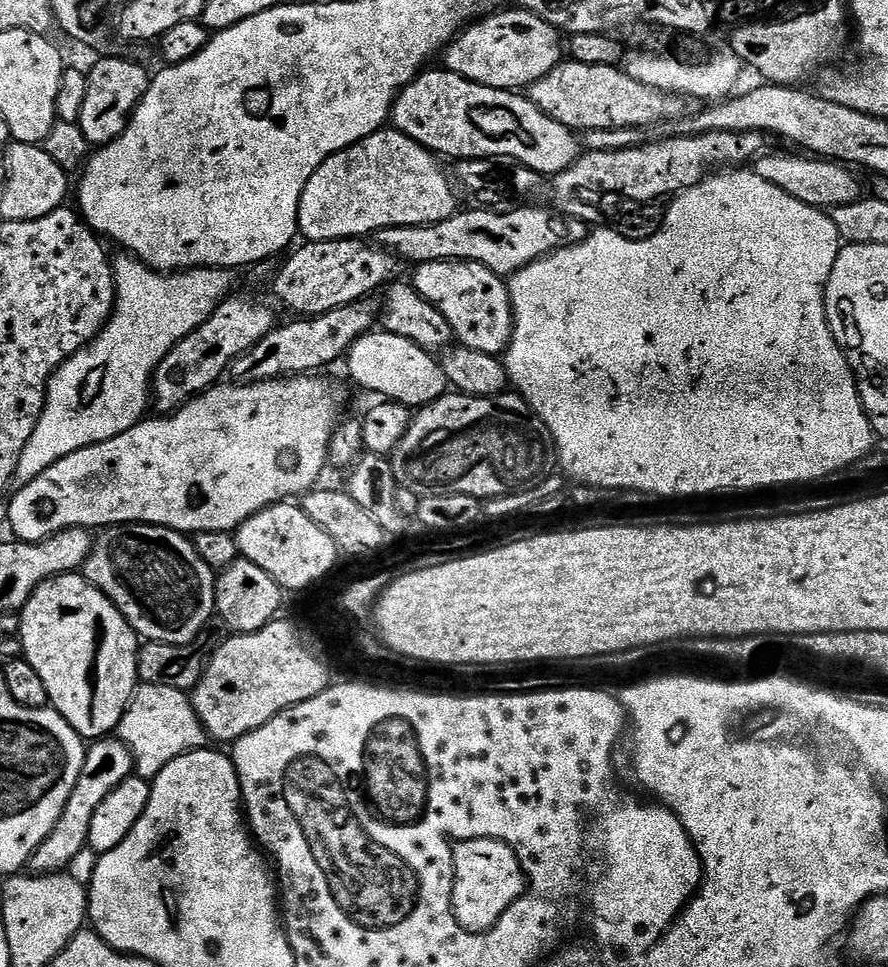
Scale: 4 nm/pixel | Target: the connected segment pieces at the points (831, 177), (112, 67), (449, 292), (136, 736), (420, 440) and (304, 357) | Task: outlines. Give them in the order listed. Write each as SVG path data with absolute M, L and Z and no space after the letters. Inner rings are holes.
M769 150L754 161L754 171L766 182L774 182L778 190L786 190L798 202L806 202L810 206L821 210L831 210L838 206L858 202L864 195L864 188L855 176L851 167L834 160L817 158L811 154L796 154L791 156L788 152L775 152Z
M100 60L88 72L86 102L78 121L82 134L94 146L103 146L126 130L133 110L140 105L150 83L150 72L132 60Z
M443 260L421 264L410 283L423 300L428 300L446 318L453 337L463 347L482 354L503 357L512 341L514 313L505 277L486 266L469 260Z
M146 683L137 687L128 709L122 714L120 725L116 727L115 735L130 750L135 775L149 782L155 780L167 764L174 762L174 758L187 752L197 752L210 740L188 692L174 686Z
M455 390L449 391L443 396L439 396L434 403L426 404L411 417L406 434L402 442L393 450L390 457L390 463L394 470L394 478L399 487L413 491L418 497L440 496L440 495L470 495L479 499L481 502L487 502L496 499L497 496L513 496L519 492L530 490L538 486L543 480L554 472L554 461L556 460L556 446L552 442L550 430L532 413L532 407L526 403L519 394L501 394L499 396L467 396Z
M371 299L356 300L346 306L338 306L321 316L293 319L293 324L281 323L272 329L258 346L228 366L227 375L238 384L257 384L290 376L315 373L336 359L347 357L352 344L358 338L373 331L378 324L378 308Z

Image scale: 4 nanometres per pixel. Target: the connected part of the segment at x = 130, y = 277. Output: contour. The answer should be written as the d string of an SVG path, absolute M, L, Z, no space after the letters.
M120 254L117 260L115 257L112 277L116 283L116 306L112 316L104 329L82 350L75 352L50 378L44 409L40 411L30 440L18 458L15 483L23 486L34 482L34 478L54 466L54 462L86 446L118 438L118 434L141 423L146 416L144 411L150 408L152 375L156 367L178 342L182 342L182 338L186 338L186 334L198 330L198 326L202 326L202 322L214 314L218 305L228 299L233 291L232 276L233 273L226 268L190 268L187 272L165 274L140 263L131 255Z

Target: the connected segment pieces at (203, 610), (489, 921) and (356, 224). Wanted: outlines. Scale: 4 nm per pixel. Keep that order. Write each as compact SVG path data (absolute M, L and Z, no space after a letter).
M121 524L103 529L95 537L92 552L86 558L82 569L85 580L89 580L123 614L129 626L136 631L137 636L154 644L189 644L189 642L209 627L208 619L213 619L216 610L216 577L217 573L202 558L198 558L195 543L185 533L175 532L172 528L162 528L158 524Z
M468 839L453 847L452 913L468 933L484 935L492 929L512 902L523 896L528 879L515 847L498 839Z
M388 126L370 134L354 146L322 162L322 166L318 166L310 182L306 182L306 190L302 190L300 199L299 235L304 236L303 239L308 242L368 238L381 232L383 228L426 226L450 218L458 211L457 189L450 176L448 181L448 176L440 169L439 163L441 164L441 161L427 148L423 148L406 134L396 131L395 127Z

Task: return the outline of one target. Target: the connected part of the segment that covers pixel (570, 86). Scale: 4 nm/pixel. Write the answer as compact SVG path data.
M569 59L561 62L546 78L538 78L530 89L530 98L542 114L554 118L554 122L562 122L562 126L583 134L590 130L614 130L615 128L649 128L651 124L659 124L669 118L679 118L689 111L689 97L673 95L671 99L659 92L654 86L646 86L634 78L630 78L623 67L617 65L584 65L580 61Z

